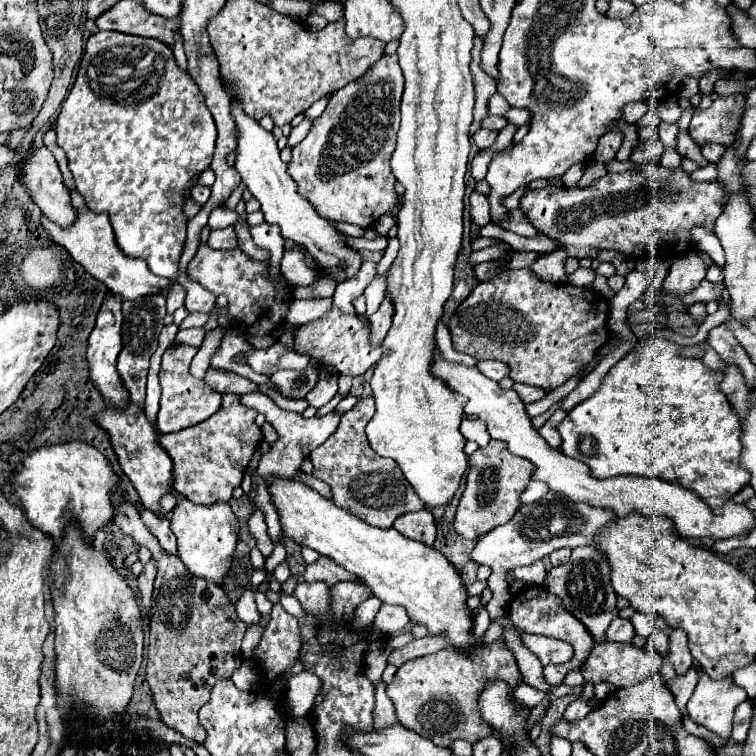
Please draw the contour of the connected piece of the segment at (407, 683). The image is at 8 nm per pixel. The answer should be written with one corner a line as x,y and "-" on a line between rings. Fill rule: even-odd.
504,638
492,644
478,642
474,656
456,648
444,648
436,654
410,660
398,668
394,680
386,686
386,692
402,726
430,738
442,748
450,748
454,740
476,742
494,734
494,730
482,720
478,706
480,692
494,680
504,680
510,692
514,692
522,680
514,654
508,650

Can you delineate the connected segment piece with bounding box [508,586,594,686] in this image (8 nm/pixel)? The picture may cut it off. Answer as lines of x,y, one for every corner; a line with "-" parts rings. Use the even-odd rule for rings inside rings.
528,586
528,588
524,588
522,592
518,592
518,594
512,598
508,618
512,620
512,624
514,624
520,632
552,636
552,638
566,640
566,642
572,644
574,656
570,658
570,662
556,664
556,666
546,666
546,668
544,668
544,678
546,678
546,682
548,682
550,686
560,684
568,672
572,672
574,668
580,668
580,666
584,664
584,660
588,658
590,650
594,648
594,640
592,640
592,636
588,634
588,630
584,628
584,624
580,624
580,620
576,620
576,618
562,606
562,600
560,600
560,598
556,598
554,594
550,594
550,592
548,592
546,588
542,588
542,586

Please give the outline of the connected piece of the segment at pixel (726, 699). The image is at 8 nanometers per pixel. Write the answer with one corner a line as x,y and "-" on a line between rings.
700,672
700,682
688,700
690,718
722,738
730,738
732,716
738,704
748,700
742,688
732,684
732,678
712,680
704,672

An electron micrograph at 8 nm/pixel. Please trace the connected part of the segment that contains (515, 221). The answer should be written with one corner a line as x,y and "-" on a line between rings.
510,210
510,220
506,222
498,222
500,228
504,230
510,230
510,232
516,232
520,236
538,236
538,232
532,228
532,224
528,222
528,218
522,214
522,210

